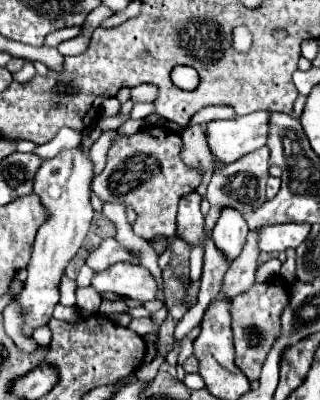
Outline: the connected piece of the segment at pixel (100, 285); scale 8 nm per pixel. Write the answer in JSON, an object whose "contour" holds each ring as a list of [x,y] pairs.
{"contour":[[[113,265],[109,271],[101,271],[93,277],[93,287],[101,291],[113,291],[121,297],[135,301],[151,301],[157,293],[153,275],[141,265]]]}

